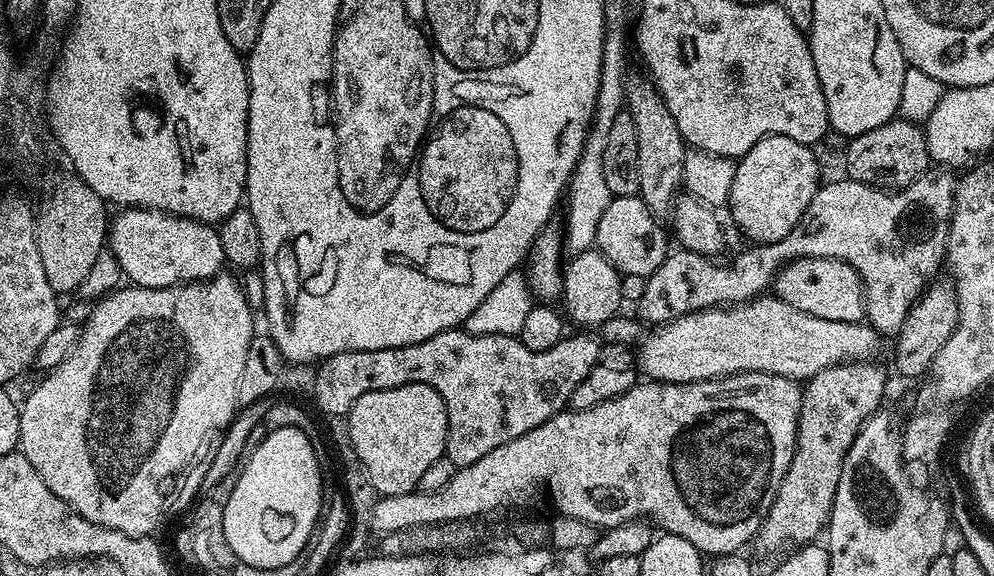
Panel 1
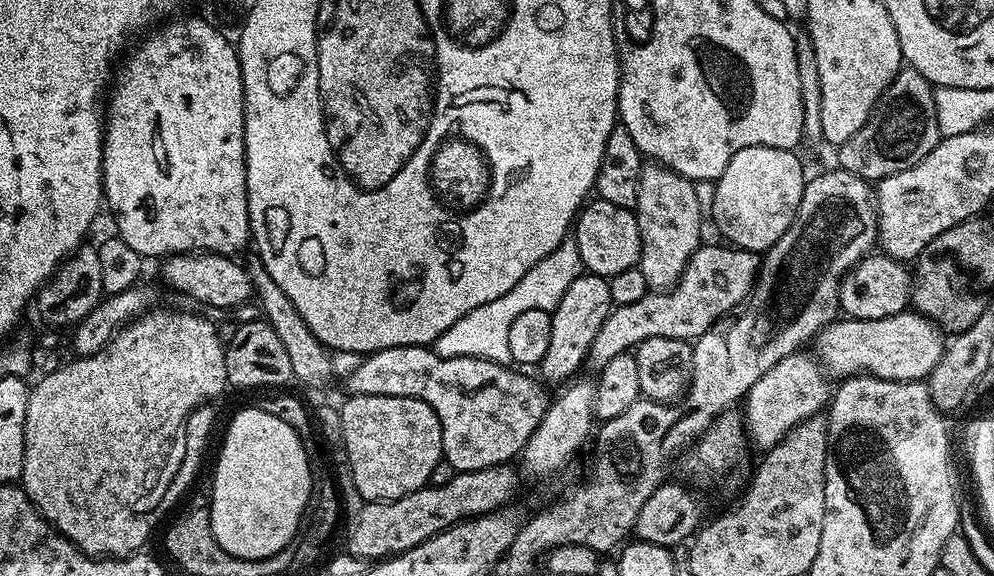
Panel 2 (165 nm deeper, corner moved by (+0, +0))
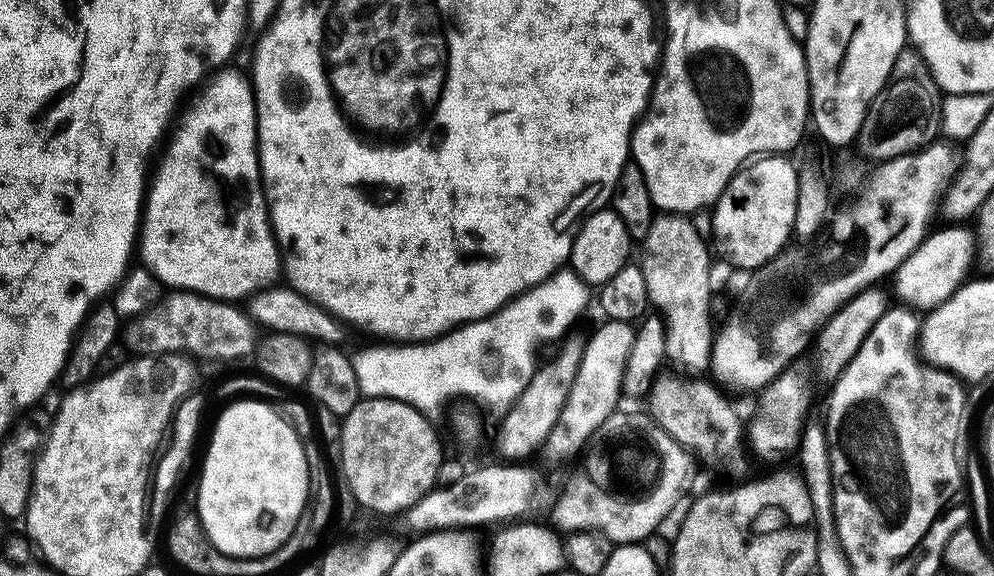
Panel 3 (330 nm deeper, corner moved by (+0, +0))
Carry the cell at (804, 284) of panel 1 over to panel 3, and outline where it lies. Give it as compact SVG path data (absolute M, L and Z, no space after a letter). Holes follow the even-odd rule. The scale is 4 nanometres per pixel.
M944 226L941 232L928 234L924 240L908 257L901 262L899 268L894 273L896 279L896 296L901 305L907 306L912 310L931 310L937 308L942 302L956 293L956 289L965 283L966 277L969 275L968 266L972 266L974 262L974 236L971 231L968 232L964 226Z

